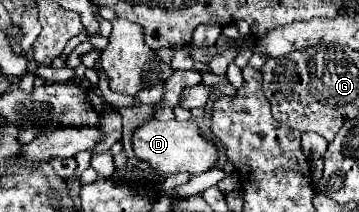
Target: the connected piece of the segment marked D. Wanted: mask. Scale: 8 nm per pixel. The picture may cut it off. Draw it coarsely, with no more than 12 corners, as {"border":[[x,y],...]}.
{"border":[[193,121],[133,131],[133,153],[167,177],[201,175],[217,149]]}

